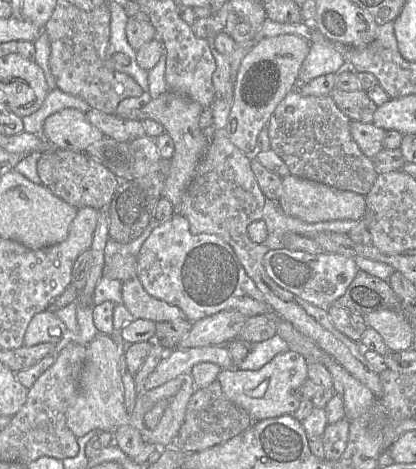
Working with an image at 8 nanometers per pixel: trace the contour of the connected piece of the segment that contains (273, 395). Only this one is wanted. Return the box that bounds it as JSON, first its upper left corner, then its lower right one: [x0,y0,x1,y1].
[218,350,309,422]

